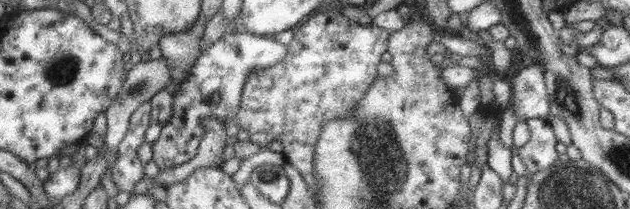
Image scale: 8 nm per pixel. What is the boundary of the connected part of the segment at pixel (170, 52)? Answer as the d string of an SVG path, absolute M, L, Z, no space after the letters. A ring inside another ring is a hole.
M195 23L189 31L166 33L157 40L161 55L171 70L171 87L177 87L189 71L194 59L199 57L203 25Z

